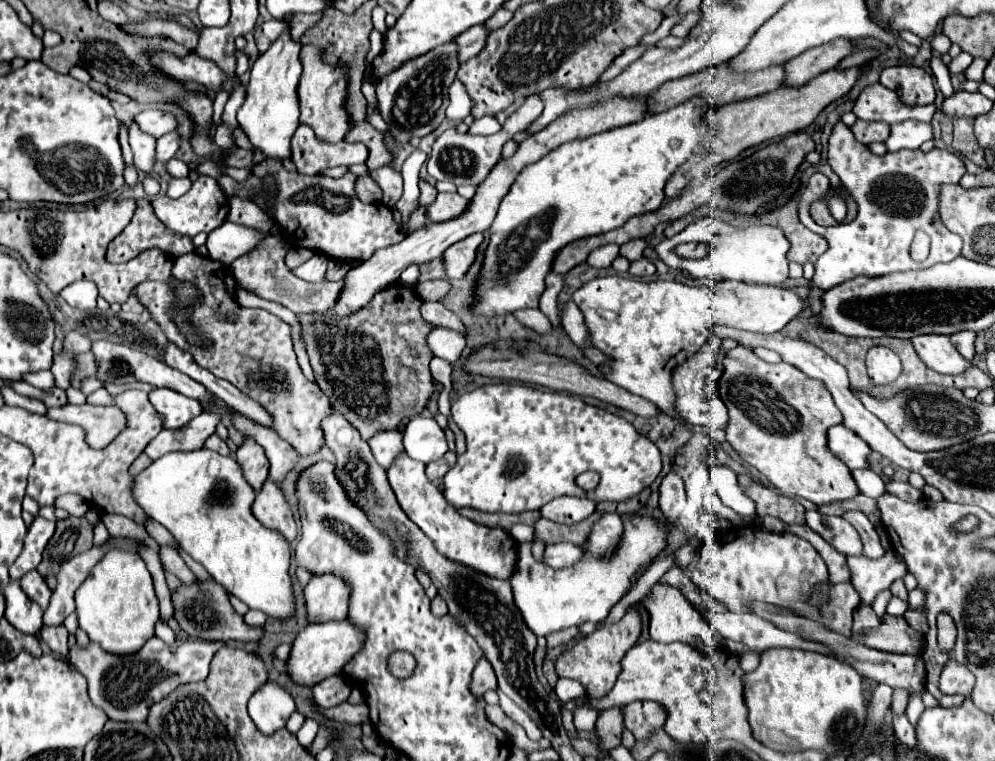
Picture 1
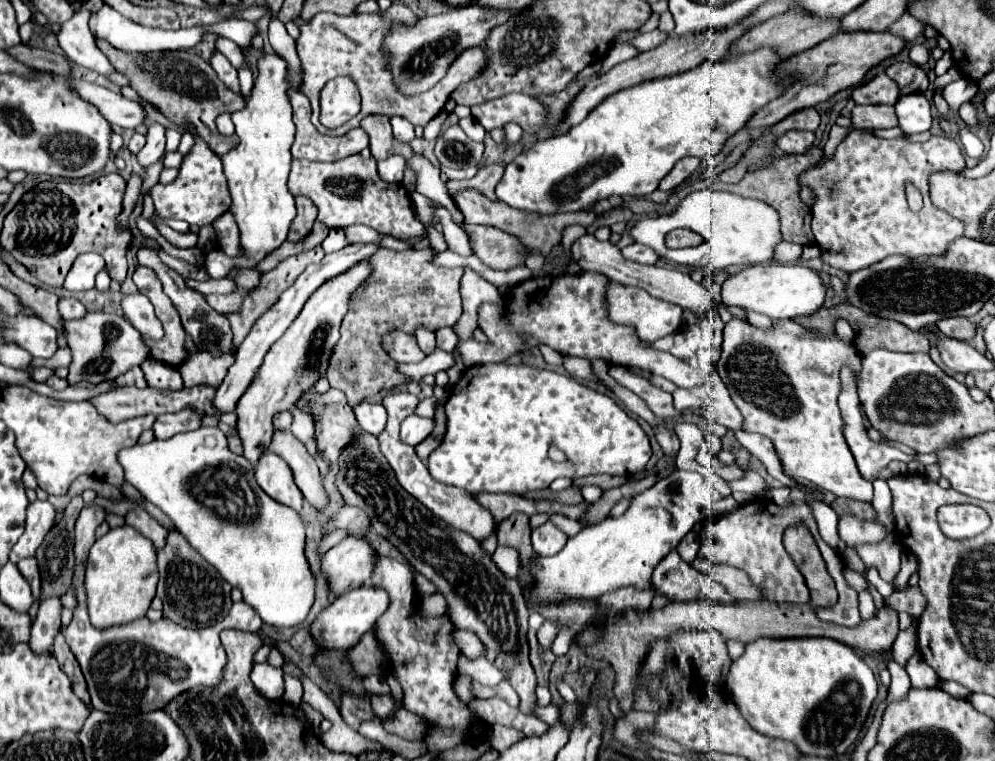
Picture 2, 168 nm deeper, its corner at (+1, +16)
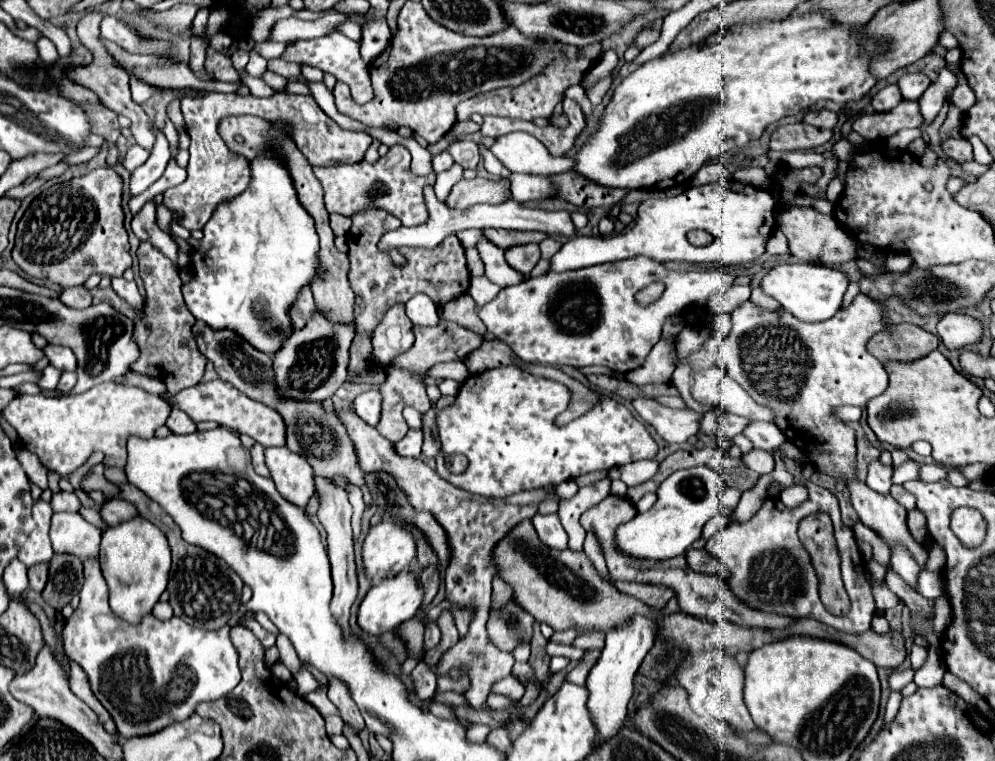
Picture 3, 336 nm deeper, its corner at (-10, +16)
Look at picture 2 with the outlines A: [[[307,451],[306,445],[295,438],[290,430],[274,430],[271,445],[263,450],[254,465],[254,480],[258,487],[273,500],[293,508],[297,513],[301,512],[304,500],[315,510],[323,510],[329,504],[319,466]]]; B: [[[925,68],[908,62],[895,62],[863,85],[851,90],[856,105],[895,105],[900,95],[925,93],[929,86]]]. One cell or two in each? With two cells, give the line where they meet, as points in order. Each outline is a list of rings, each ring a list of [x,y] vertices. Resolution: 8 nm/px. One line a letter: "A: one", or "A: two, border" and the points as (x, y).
A: two, border (268, 449), (275, 452), (288, 465), (292, 471), (294, 482), (304, 499)
B: two, border (883, 73), (896, 85), (900, 94)

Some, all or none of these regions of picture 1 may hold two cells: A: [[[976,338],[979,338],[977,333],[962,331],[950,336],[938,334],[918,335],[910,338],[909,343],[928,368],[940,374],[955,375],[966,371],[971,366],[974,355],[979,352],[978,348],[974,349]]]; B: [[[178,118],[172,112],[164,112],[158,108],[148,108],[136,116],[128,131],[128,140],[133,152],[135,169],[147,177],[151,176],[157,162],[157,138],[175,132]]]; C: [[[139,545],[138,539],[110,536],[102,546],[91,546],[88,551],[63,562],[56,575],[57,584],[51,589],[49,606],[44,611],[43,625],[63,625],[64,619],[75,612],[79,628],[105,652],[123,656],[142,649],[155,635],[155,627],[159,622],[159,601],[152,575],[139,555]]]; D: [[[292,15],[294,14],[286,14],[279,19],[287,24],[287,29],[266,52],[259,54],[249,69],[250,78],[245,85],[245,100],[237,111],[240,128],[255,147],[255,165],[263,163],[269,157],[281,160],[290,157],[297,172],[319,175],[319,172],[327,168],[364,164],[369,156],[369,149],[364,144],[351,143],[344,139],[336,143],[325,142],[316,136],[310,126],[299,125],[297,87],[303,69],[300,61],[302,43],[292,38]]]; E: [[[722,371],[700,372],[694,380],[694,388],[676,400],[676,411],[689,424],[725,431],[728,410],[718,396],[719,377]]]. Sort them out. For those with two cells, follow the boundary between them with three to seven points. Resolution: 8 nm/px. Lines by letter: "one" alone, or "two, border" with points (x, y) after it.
A: two, border (950, 336), (949, 340), (955, 349), (967, 361), (971, 362)
B: two, border (133, 121), (145, 131), (156, 139)
C: two, border (138, 554), (133, 551), (111, 548), (91, 568), (75, 590), (73, 594), (75, 611)
D: two, border (299, 125), (289, 140), (290, 156)
E: one

